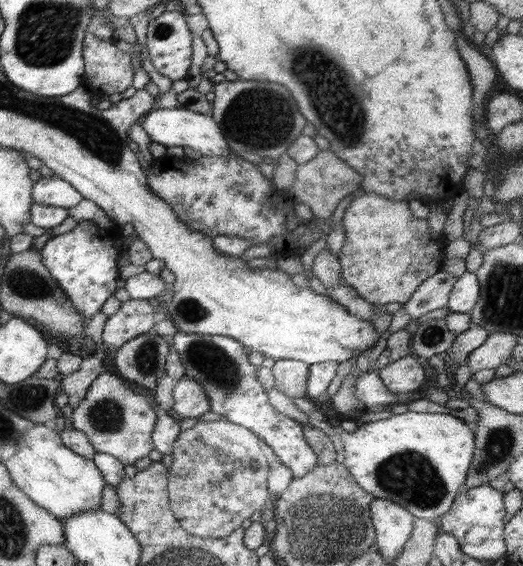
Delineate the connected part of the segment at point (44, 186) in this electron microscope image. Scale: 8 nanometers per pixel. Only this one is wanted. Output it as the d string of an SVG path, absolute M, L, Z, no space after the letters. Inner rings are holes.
M41 177L32 185L32 203L68 209L80 202L81 196L58 177Z

